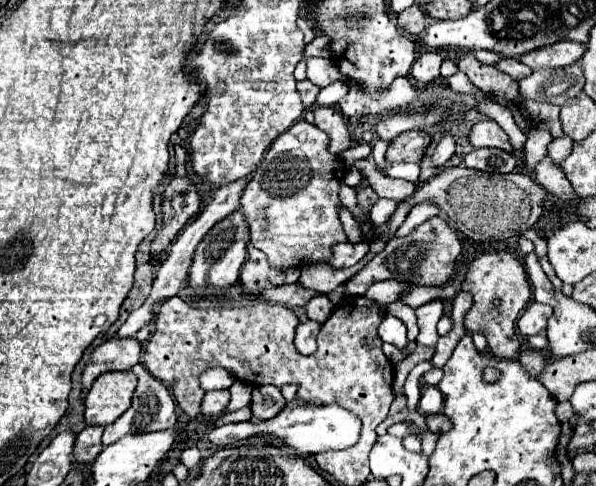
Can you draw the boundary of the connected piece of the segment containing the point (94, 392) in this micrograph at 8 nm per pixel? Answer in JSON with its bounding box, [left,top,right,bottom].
[85,371,137,425]

